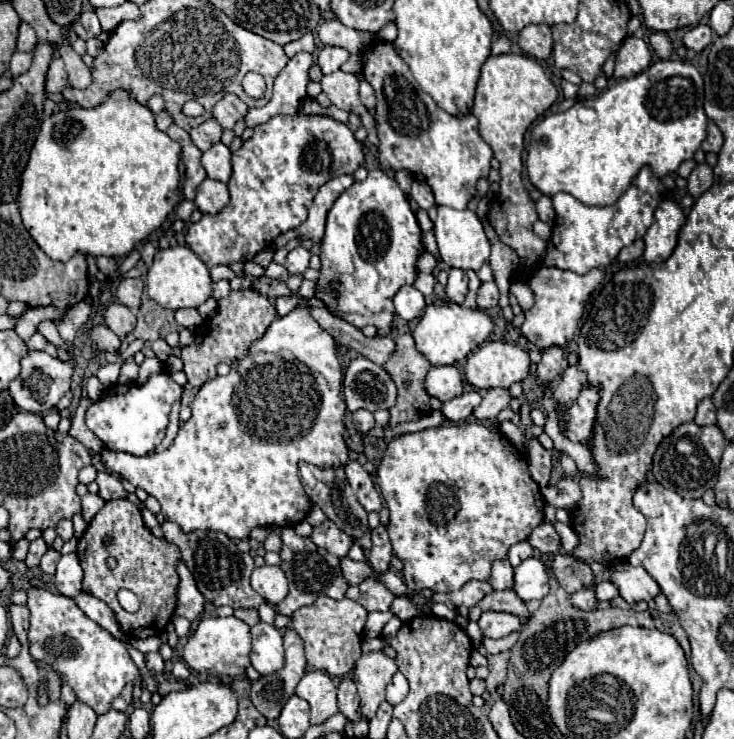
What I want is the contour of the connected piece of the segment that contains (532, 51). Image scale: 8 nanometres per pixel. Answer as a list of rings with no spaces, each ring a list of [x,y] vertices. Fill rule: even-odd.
[[[530,24],[520,32],[518,38],[518,46],[522,48],[522,52],[538,58],[538,60],[546,60],[552,52],[552,30],[546,24]]]

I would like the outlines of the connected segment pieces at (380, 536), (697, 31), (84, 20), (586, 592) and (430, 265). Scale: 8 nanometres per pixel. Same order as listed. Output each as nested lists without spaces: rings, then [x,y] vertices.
[[[380,524],[372,530],[372,550],[368,552],[368,562],[374,570],[374,578],[380,578],[384,572],[388,572],[392,560],[392,546],[386,528]]]
[[[698,24],[684,34],[684,46],[694,50],[704,50],[712,42],[712,28],[706,24]]]
[[[93,10],[82,12],[79,21],[92,36],[96,36],[100,32],[100,22]]]
[[[590,584],[590,588],[582,588],[582,592],[576,592],[572,596],[572,604],[582,608],[582,610],[596,610],[598,600],[596,600],[596,586]]]
[[[422,252],[422,254],[420,254],[420,258],[418,258],[418,262],[416,262],[418,272],[432,272],[432,270],[434,270],[434,266],[436,266],[434,256],[432,256],[432,254],[428,254],[428,252]]]

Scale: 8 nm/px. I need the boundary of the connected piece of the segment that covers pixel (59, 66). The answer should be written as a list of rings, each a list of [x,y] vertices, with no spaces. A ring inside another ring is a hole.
[[[54,58],[50,68],[48,68],[48,74],[46,74],[46,92],[62,92],[64,88],[68,88],[68,76],[66,76],[66,70],[64,70],[64,64],[62,64],[62,58]]]

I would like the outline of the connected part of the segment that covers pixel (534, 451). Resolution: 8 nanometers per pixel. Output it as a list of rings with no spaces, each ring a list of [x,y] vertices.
[[[533,424],[532,440],[530,440],[530,454],[528,454],[528,464],[530,464],[530,474],[534,482],[544,488],[550,480],[552,474],[552,460],[550,452],[538,442],[538,437],[543,433],[543,428]]]

